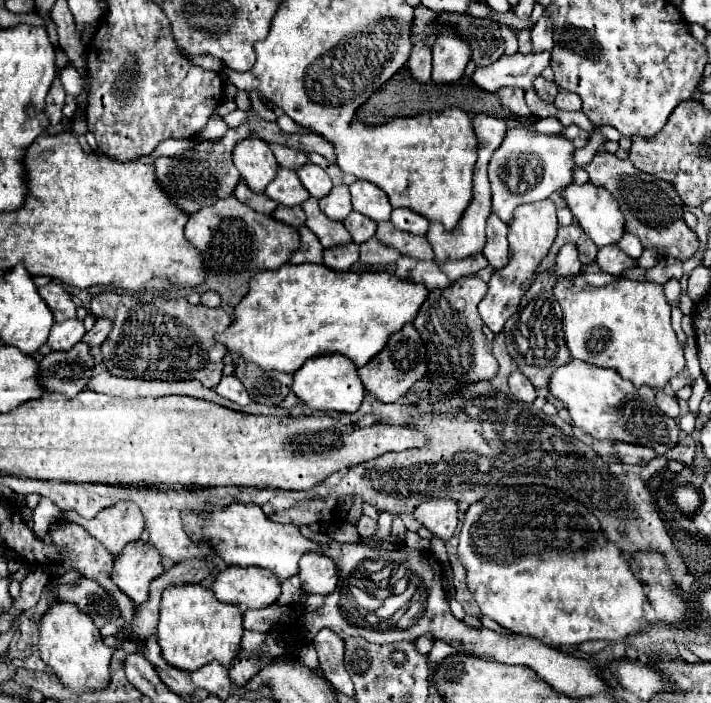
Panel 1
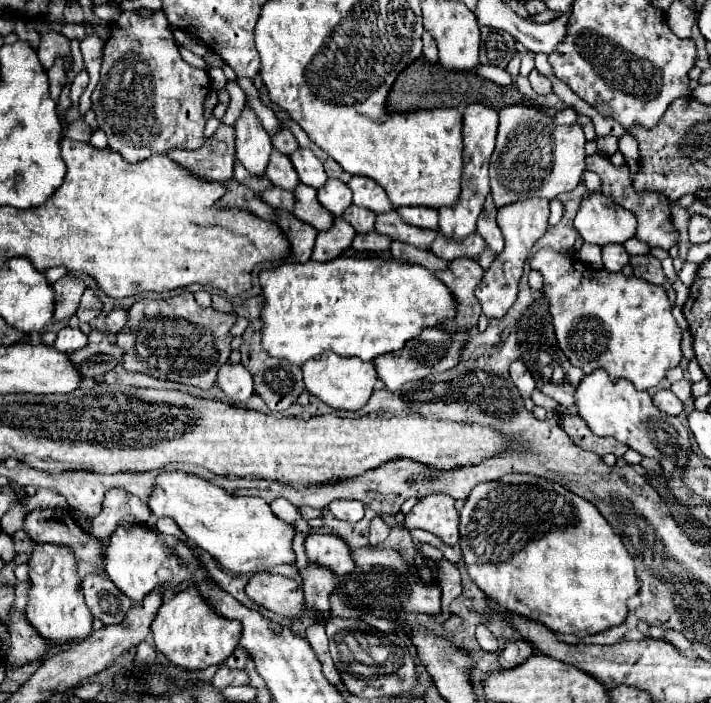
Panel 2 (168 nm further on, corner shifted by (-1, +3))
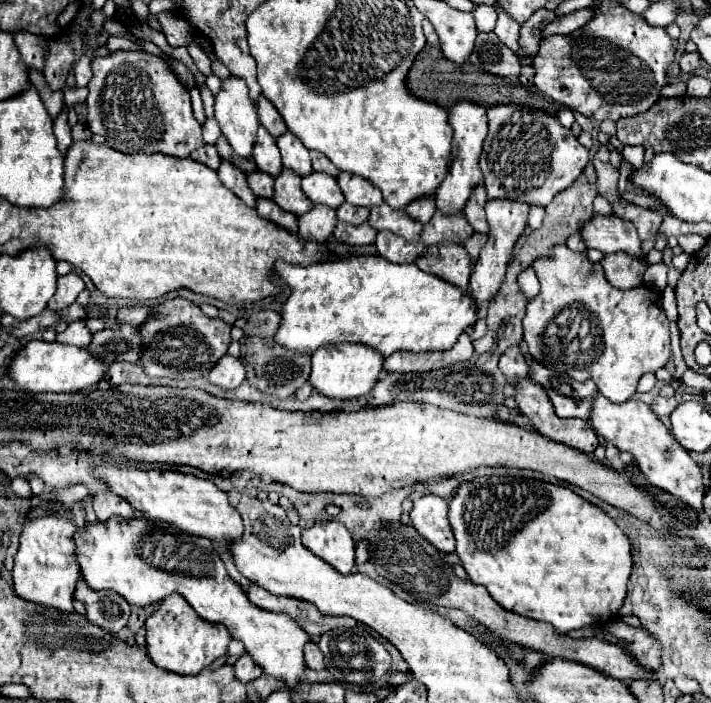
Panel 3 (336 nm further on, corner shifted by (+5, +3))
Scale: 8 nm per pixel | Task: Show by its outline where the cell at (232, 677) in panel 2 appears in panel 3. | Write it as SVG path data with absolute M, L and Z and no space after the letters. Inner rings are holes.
M248 653L242 655L242 657L234 663L234 671L236 671L236 679L242 681L242 683L248 683L248 681L254 681L254 679L262 677L260 667L256 667L256 663L252 663L252 657L250 657Z

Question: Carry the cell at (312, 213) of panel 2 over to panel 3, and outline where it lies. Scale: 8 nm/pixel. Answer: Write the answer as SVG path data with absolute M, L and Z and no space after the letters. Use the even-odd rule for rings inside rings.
M286 167L280 171L280 175L276 177L274 183L274 203L278 203L284 211L294 213L296 217L304 215L310 211L312 201L304 195L302 187L300 187L300 175L296 175L294 171L288 171Z

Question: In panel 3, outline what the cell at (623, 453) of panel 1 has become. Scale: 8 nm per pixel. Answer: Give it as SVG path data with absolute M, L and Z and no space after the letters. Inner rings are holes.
M524 377L524 379L516 381L514 387L516 387L514 399L516 399L518 411L534 425L534 429L536 429L540 435L544 435L544 437L548 437L548 439L552 439L552 441L556 441L556 443L564 443L564 445L568 445L568 447L574 447L574 449L578 449L578 451L582 451L582 453L588 453L588 455L598 447L596 431L594 431L586 421L582 421L582 419L560 419L560 417L552 411L552 403L550 403L550 399L548 399L544 387L540 387L540 383L532 383L530 377Z

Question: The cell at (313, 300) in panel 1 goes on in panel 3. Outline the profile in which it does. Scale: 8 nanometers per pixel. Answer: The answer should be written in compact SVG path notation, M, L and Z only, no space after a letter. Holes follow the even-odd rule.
M362 255L308 267L276 261L274 269L292 289L276 343L298 353L314 353L320 345L344 341L374 347L384 357L396 351L446 351L478 319L478 305L468 293L420 271L414 263L388 263L380 255Z

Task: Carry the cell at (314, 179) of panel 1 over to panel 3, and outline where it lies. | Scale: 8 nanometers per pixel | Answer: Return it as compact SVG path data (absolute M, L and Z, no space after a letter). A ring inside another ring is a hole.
M286 131L284 135L280 135L280 139L276 139L276 145L282 153L282 165L284 167L296 171L300 177L306 177L312 171L310 153L294 133Z

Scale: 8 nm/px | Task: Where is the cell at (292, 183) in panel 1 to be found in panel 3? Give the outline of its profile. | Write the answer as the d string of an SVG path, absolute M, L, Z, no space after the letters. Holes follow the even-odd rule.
M259 125L258 137L254 143L254 151L252 157L256 161L256 167L260 171L270 173L272 177L278 177L278 173L282 171L282 159L280 159L280 149L274 143L274 137Z

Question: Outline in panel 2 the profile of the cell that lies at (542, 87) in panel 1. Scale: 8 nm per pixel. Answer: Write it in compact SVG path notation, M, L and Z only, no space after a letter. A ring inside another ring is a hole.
M624 133L620 139L620 151L622 155L626 157L626 161L630 163L630 171L636 173L636 161L638 161L638 145L636 145L636 139L630 135L630 133Z

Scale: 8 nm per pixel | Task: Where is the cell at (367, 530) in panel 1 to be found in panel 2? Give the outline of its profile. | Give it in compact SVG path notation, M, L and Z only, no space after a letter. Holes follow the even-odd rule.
M372 519L370 521L370 545L380 545L384 539L386 539L386 535L390 533L390 525L384 521L384 519Z

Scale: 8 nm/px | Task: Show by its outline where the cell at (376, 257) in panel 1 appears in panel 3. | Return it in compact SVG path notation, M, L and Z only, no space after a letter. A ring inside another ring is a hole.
M366 221L362 225L338 223L334 237L342 243L348 243L348 245L370 245L376 239L376 231Z

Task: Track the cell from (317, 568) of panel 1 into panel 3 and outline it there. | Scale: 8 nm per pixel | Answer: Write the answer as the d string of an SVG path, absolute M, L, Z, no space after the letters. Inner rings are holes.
M320 521L302 531L302 543L314 555L348 575L354 569L354 541L340 521Z

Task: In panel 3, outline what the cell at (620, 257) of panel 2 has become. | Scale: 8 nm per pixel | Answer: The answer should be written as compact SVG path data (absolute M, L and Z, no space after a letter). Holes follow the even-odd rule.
M626 253L606 255L602 261L602 267L606 271L606 279L616 289L640 287L644 271L646 271L646 263L642 263L640 259L632 259Z

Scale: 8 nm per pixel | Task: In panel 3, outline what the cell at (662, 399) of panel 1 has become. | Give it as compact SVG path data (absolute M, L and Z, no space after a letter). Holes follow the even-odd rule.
M656 397L654 403L652 403L652 411L658 415L658 417L664 417L664 415L670 415L678 405L678 399L672 397L672 399L666 399L666 397Z

